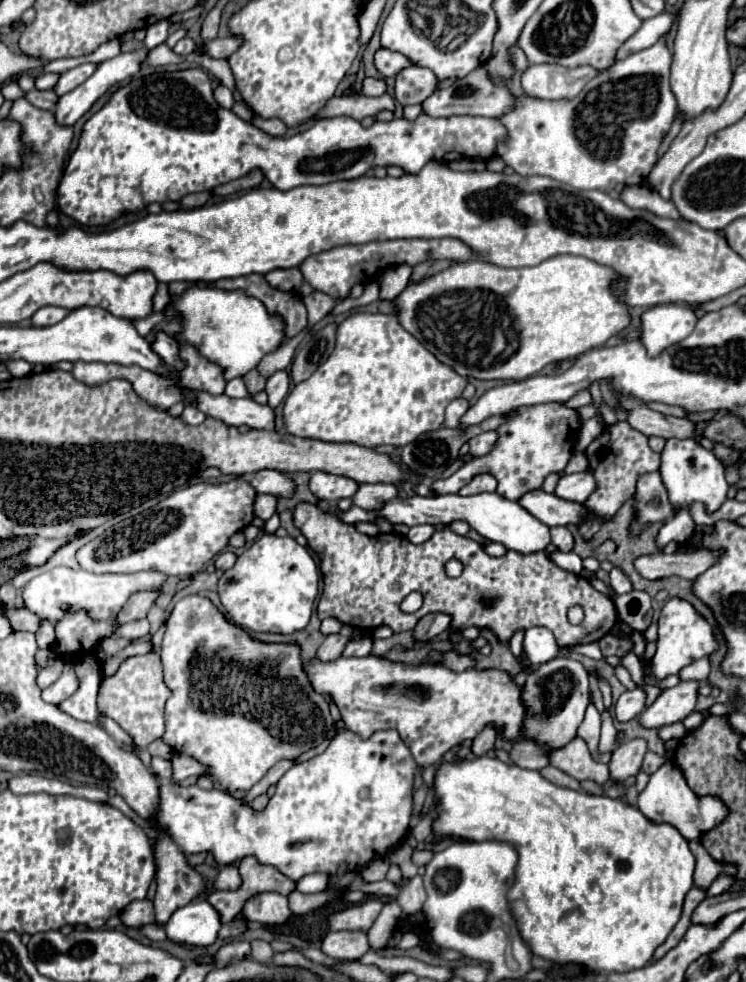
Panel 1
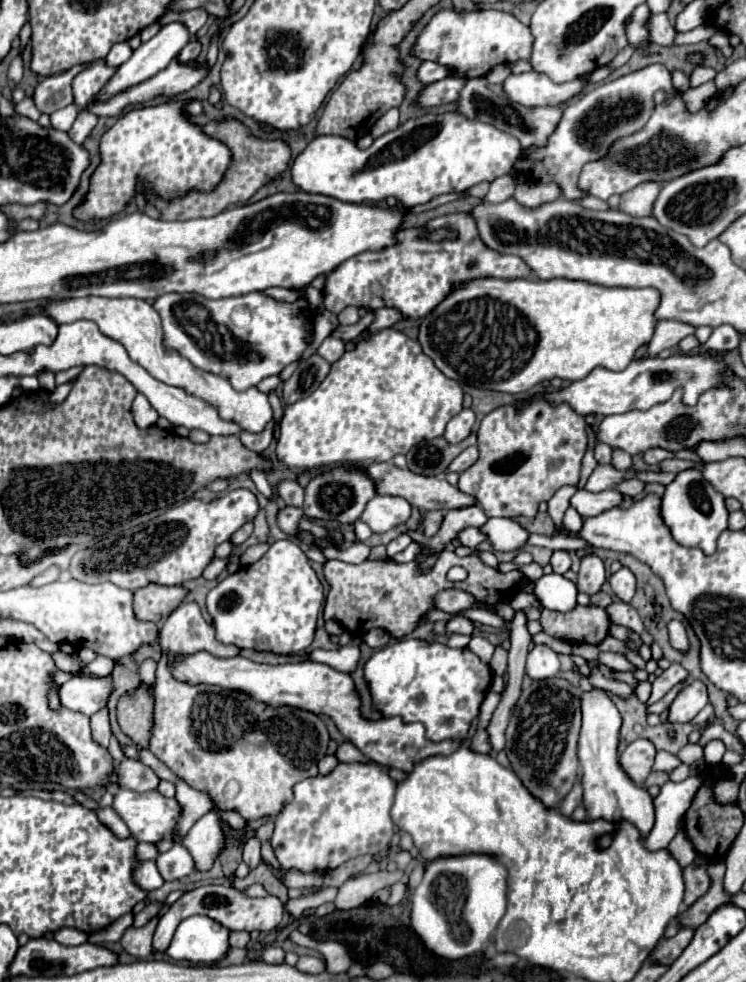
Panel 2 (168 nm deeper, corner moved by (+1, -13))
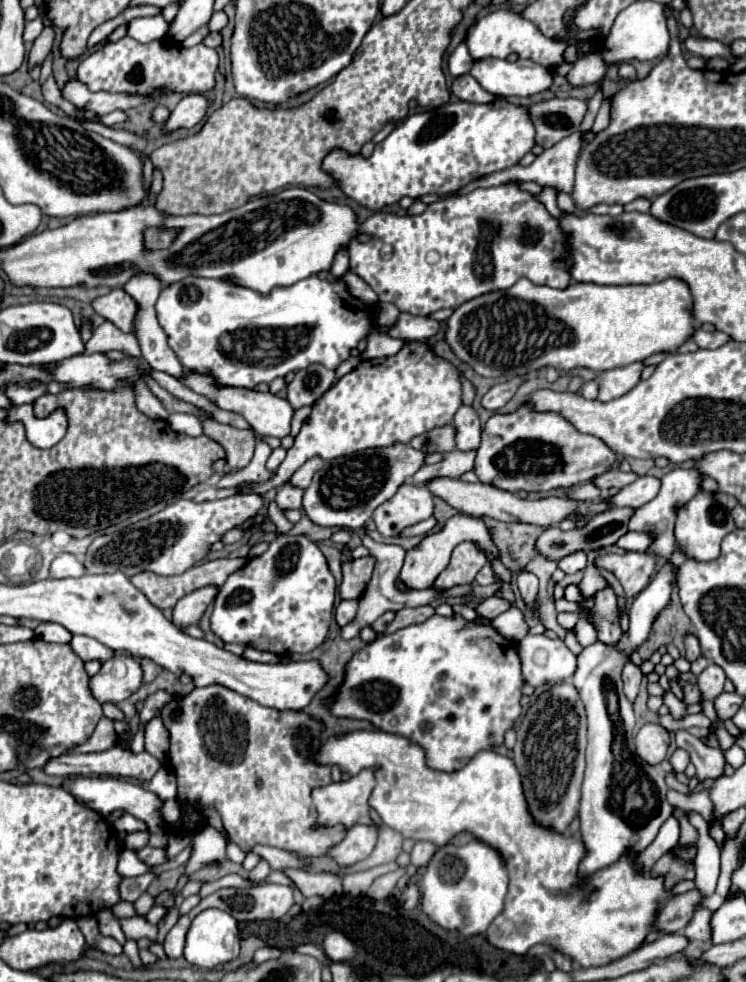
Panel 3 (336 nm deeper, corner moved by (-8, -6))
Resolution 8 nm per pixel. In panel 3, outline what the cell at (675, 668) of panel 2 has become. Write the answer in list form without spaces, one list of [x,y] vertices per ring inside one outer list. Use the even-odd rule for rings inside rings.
[[[695,635],[685,637],[685,659],[687,659],[689,663],[693,663],[693,661],[697,661],[699,657],[701,657],[701,647],[699,647],[697,637],[695,637]]]

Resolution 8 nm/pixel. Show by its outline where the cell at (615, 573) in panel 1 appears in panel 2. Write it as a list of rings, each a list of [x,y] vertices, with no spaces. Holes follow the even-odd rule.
[[[622,566],[618,572],[614,572],[610,578],[608,578],[614,594],[622,600],[622,602],[630,602],[634,592],[636,592],[636,578],[632,574],[630,568]]]

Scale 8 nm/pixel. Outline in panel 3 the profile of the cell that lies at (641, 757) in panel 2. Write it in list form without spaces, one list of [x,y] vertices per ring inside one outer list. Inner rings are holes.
[[[655,723],[643,725],[635,737],[635,745],[637,745],[637,755],[645,763],[657,765],[667,757],[669,733],[661,725],[655,725]]]

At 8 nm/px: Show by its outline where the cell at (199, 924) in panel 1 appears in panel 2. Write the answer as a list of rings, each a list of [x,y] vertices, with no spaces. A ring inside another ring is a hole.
[[[190,916],[180,922],[166,954],[198,966],[216,964],[230,948],[230,930],[206,916]]]

